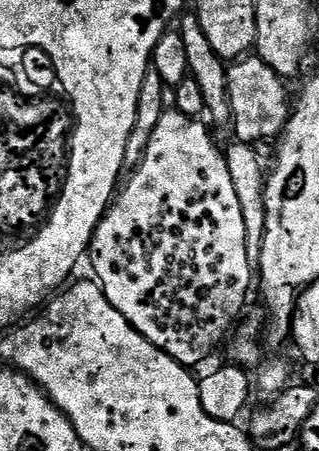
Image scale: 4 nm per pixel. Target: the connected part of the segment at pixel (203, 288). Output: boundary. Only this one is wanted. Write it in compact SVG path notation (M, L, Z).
M165 111L158 119L154 133L150 135L150 143L146 143L146 155L142 155L142 163L138 163L138 167L131 170L129 177L132 178L129 181L127 178L119 186L112 204L108 207L108 212L104 214L100 226L96 228L90 246L90 261L92 257L92 269L96 272L94 277L100 288L103 289L106 299L110 299L114 308L147 341L154 343L154 347L158 347L185 367L202 364L223 343L224 336L226 336L226 341L229 334L233 332L234 326L241 320L242 314L245 312L244 304L248 301L248 288L251 285L253 288L254 285L254 267L250 263L246 251L246 222L242 219L242 207L238 204L238 195L234 192L234 179L230 179L230 167L225 154L221 147L219 149L216 146L215 139L208 134L208 129L202 121L195 116L188 116L177 111Z

